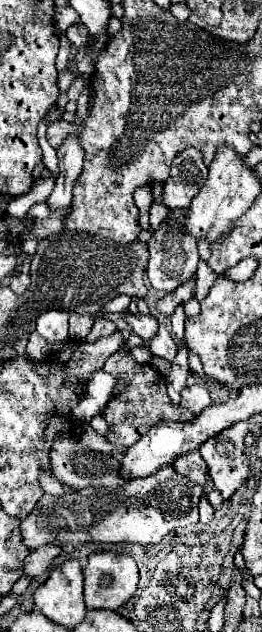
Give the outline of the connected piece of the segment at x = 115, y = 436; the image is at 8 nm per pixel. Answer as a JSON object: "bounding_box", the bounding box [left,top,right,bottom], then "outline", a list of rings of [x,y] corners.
{"bounding_box":[103,349,195,447],"outline":[[[119,349],[115,351],[105,362],[103,370],[117,377],[117,375],[125,375],[125,379],[129,379],[129,387],[125,389],[125,393],[117,395],[115,399],[111,399],[105,407],[105,419],[109,423],[109,433],[107,439],[115,445],[125,445],[131,447],[133,443],[137,443],[153,423],[157,421],[189,421],[195,415],[191,411],[185,411],[181,407],[173,407],[171,399],[165,391],[165,377],[161,373],[157,373],[149,363],[137,363],[131,355],[129,349]]]}

